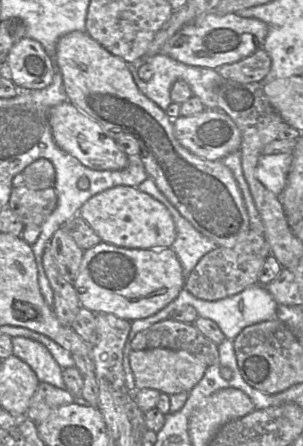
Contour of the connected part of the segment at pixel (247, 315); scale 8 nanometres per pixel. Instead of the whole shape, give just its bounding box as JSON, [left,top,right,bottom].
[123,283,278,392]

